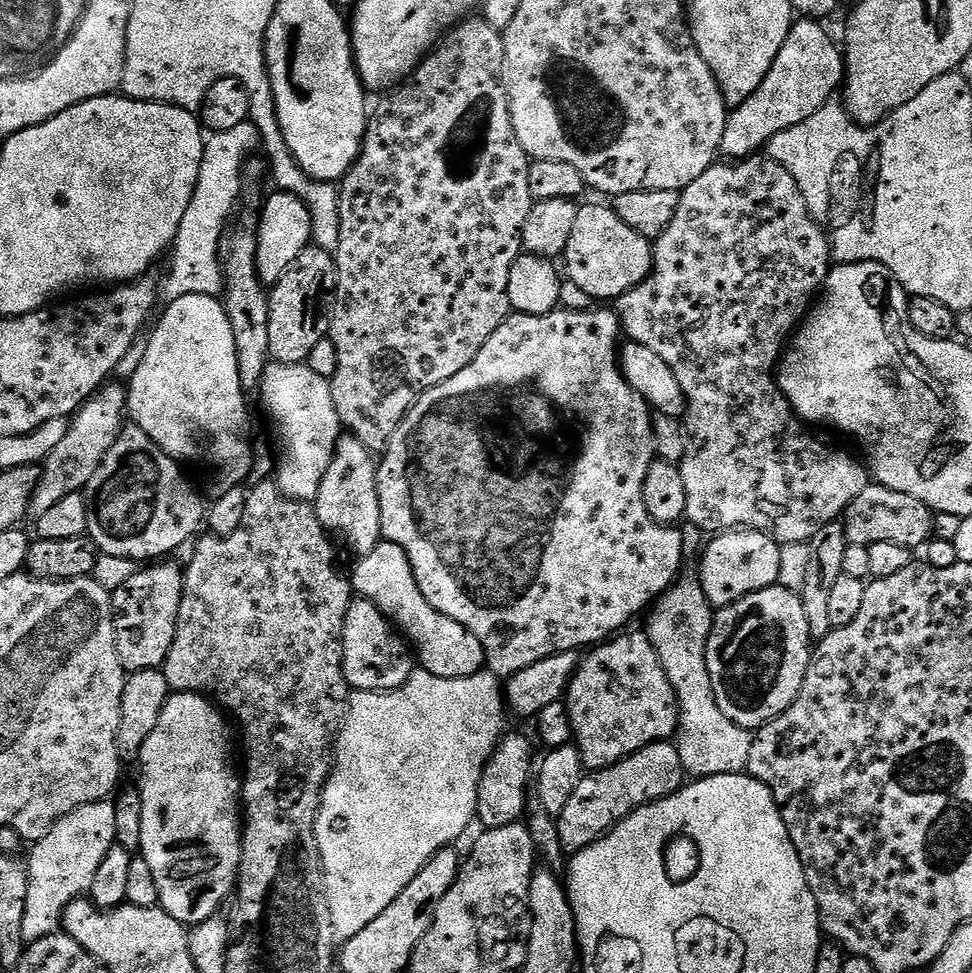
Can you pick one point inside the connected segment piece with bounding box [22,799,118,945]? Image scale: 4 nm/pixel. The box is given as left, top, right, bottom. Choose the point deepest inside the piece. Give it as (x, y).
(61, 867)

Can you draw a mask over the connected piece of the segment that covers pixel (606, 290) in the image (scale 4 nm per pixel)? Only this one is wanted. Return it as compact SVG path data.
M577 207L566 256L566 260L581 268L580 277L576 280L577 286L586 295L593 296L596 302L612 302L617 296L623 296L635 288L654 265L651 259L643 260L640 257L640 244L642 237L630 230L630 226L626 226L626 222L622 222L614 210L608 209L607 212L600 208L592 213L588 208Z

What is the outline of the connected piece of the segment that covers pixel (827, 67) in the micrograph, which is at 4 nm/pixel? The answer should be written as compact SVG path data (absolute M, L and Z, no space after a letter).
M800 18L793 23L782 50L778 50L778 58L774 58L774 66L770 66L770 74L762 78L762 86L758 86L758 90L754 90L742 106L731 109L731 119L748 128L722 134L720 152L728 155L725 157L739 162L757 155L774 138L774 134L782 134L782 130L798 126L798 122L810 118L810 114L837 95L846 76L846 60L837 41L835 44L828 37L824 26L811 18Z

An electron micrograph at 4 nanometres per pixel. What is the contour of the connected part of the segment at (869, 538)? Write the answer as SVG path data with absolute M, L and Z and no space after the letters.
M870 482L842 517L844 534L849 545L869 546L878 542L900 544L902 547L917 550L934 536L934 513L918 498L910 498L910 494L898 494L881 484Z

